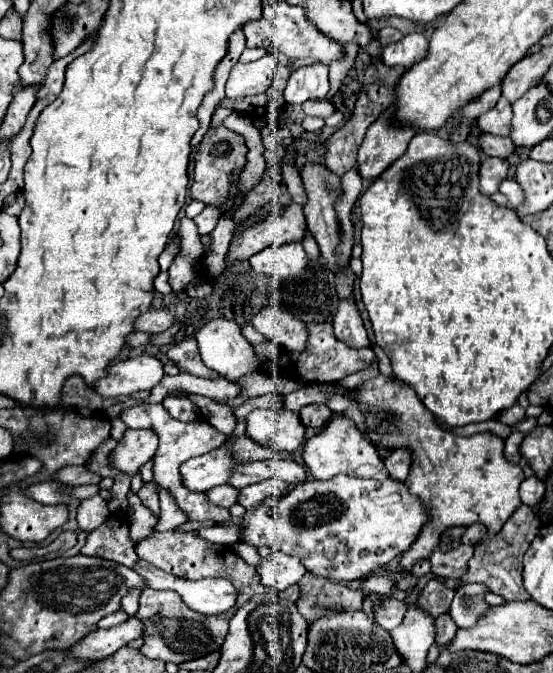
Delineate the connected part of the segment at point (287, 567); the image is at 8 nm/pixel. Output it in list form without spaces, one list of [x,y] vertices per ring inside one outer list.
[[[270,553],[268,557],[260,559],[256,571],[260,575],[262,585],[274,591],[284,591],[286,587],[298,583],[300,577],[306,573],[300,559],[290,557],[286,553]]]

